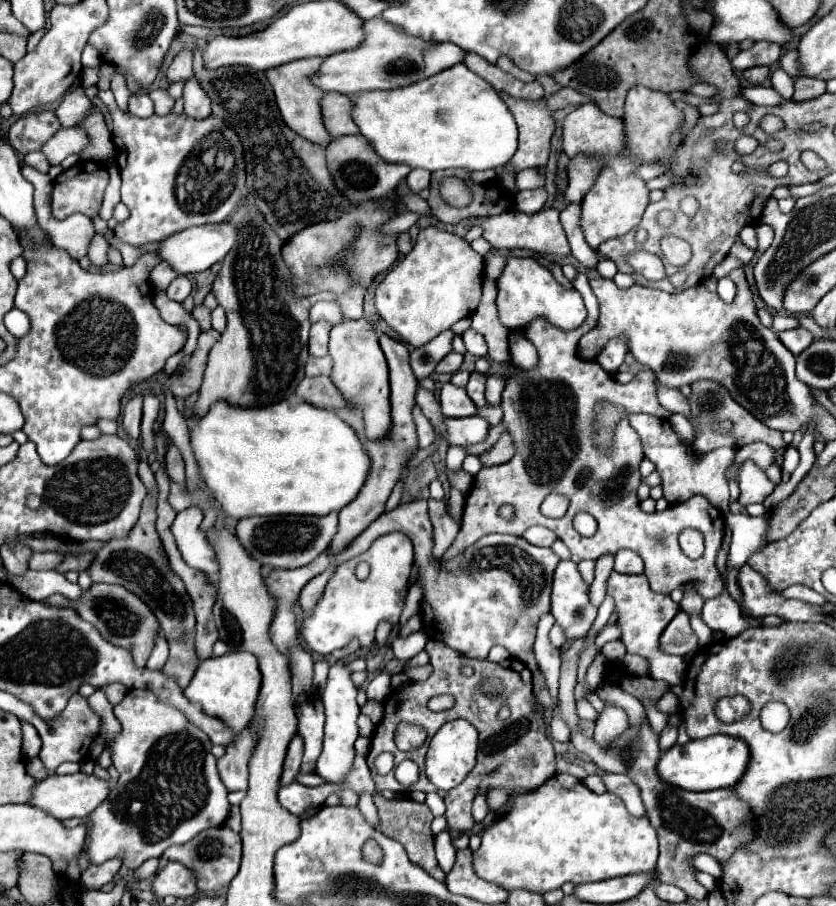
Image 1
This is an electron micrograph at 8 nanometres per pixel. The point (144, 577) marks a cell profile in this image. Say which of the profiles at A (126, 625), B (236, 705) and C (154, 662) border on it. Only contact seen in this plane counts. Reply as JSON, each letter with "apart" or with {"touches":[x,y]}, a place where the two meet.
{"A":{"touches":[138,596]},"B":{"touches":[192,676]},"C":{"touches":[168,648]}}

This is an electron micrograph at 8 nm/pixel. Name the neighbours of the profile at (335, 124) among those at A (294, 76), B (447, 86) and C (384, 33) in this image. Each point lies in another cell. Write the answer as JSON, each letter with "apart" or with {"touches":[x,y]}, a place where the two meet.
{"A":{"touches":[322,117]},"B":{"touches":[353,118]},"C":{"touches":[341,92]}}

